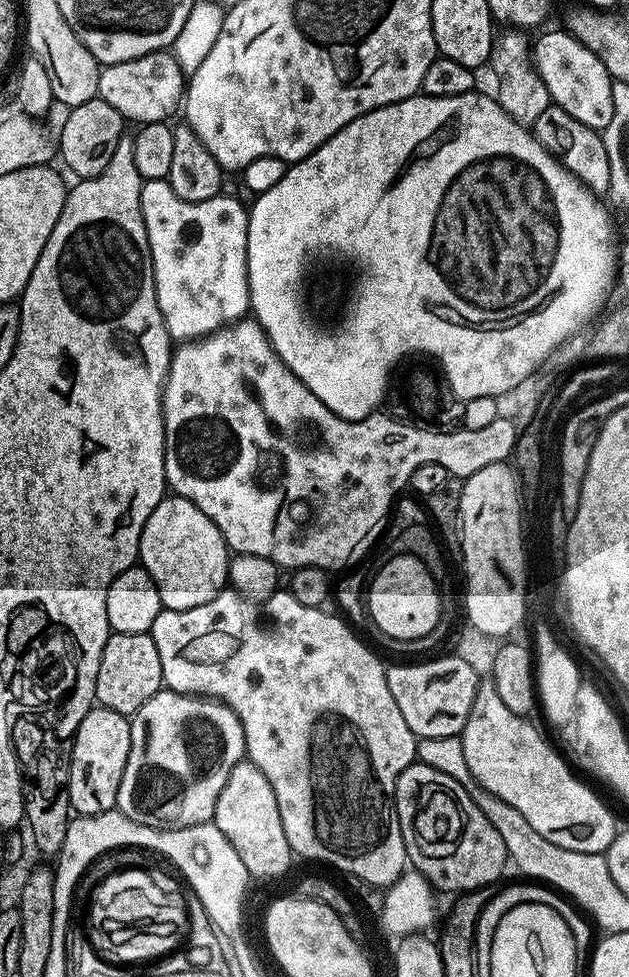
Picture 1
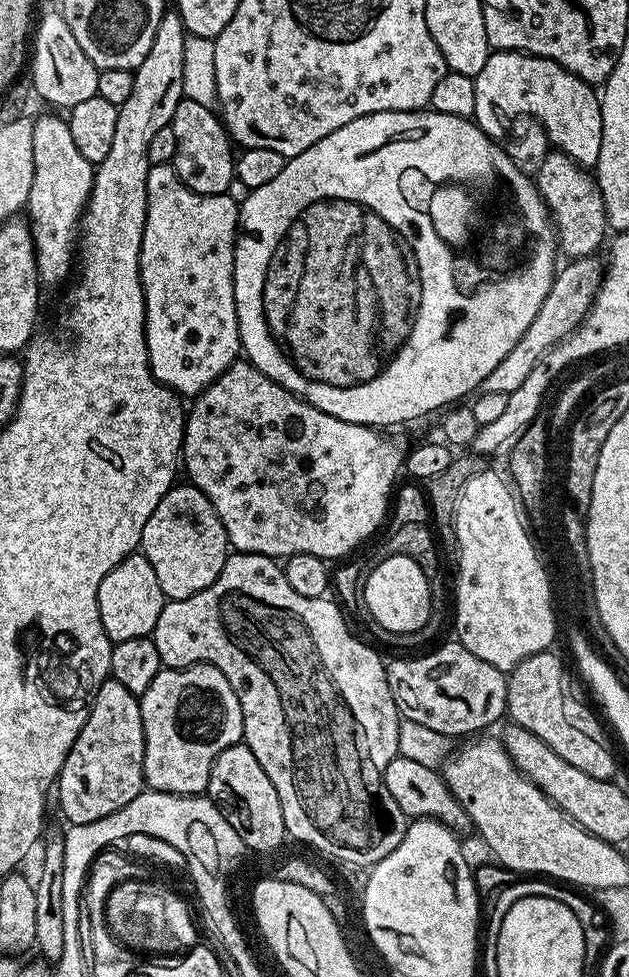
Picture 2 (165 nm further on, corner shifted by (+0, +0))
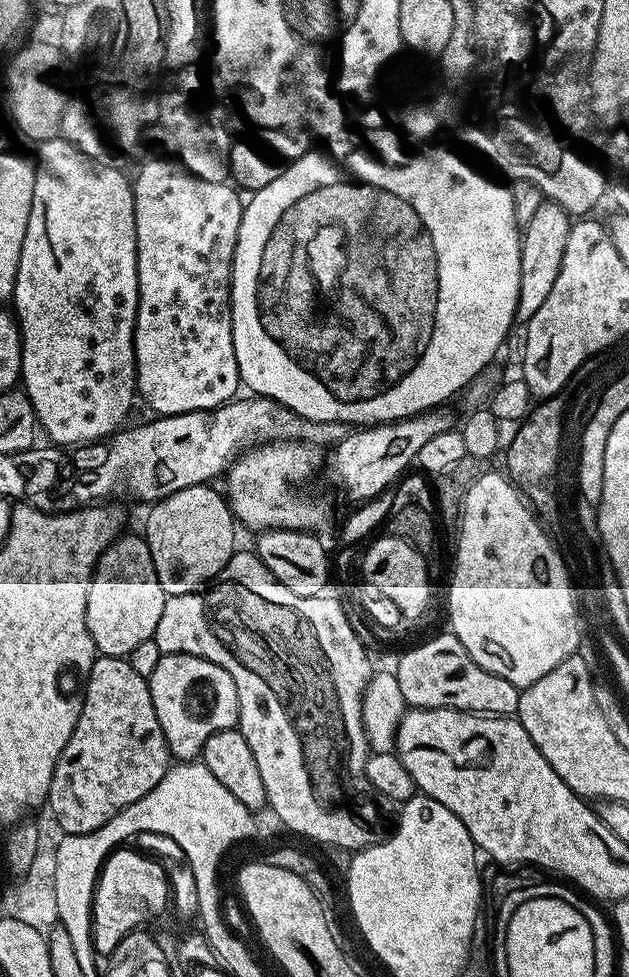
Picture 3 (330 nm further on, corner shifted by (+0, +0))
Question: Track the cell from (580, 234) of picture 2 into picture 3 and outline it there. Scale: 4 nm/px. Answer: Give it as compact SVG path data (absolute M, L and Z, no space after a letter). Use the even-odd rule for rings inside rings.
M542 202L534 212L528 225L522 228L520 237L520 285L517 288L515 319L527 322L538 314L542 302L546 302L546 294L550 294L550 286L554 286L554 278L558 276L562 262L562 250L566 246L570 218L564 209L551 202Z

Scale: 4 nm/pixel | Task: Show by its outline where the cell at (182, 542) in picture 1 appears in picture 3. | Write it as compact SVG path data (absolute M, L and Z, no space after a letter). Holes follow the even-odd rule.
M208 484L190 486L186 490L178 490L165 500L157 500L148 512L148 525L142 529L142 535L150 546L150 558L154 558L154 570L158 574L158 582L162 582L165 597L178 594L199 592L226 566L226 562L237 551L236 531L238 525L233 517L228 501L220 496Z

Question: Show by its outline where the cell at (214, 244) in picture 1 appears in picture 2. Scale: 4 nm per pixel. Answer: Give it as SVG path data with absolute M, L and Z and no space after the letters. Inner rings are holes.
M153 164L148 169L146 226L140 247L148 361L156 381L184 398L203 392L229 365L236 363L242 352L232 277L240 210L237 201L230 197L228 194L203 196L190 190L180 181L171 164Z

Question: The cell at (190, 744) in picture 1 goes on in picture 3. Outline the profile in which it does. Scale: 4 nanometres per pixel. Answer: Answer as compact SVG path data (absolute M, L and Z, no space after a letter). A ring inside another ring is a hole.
M190 654L161 655L154 674L147 677L154 714L162 726L169 753L177 761L192 762L203 753L206 742L222 730L236 728L240 722L238 690L234 678L222 666Z

